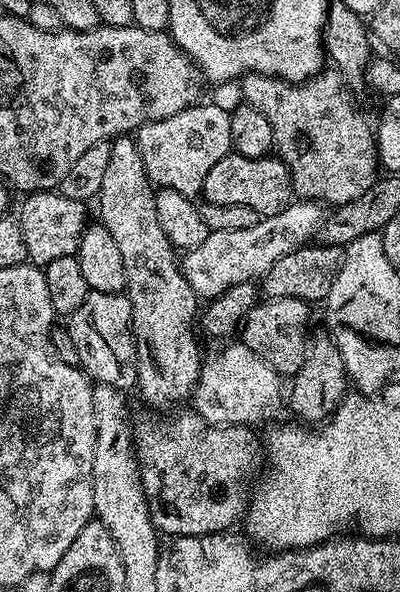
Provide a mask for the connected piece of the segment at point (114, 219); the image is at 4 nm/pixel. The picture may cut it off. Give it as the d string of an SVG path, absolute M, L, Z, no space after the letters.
M121 135L115 140L112 141L112 146L110 147L110 163L106 166L106 172L104 177L102 178L102 187L100 188L100 195L98 198L98 204L100 204L100 217L98 217L99 224L102 224L106 227L106 231L110 231L110 235L114 239L115 245L118 247L118 252L122 254L122 267L126 267L126 283L128 284L126 290L126 296L130 299L130 303L132 304L132 334L136 337L136 385L138 386L138 390L140 389L140 393L144 396L144 401L148 405L153 405L156 409L164 409L167 405L176 405L179 401L184 401L193 396L195 387L196 387L196 380L200 378L200 367L202 364L202 352L200 353L200 345L196 342L196 337L192 334L192 325L194 329L194 322L197 320L198 317L198 305L196 309L196 304L198 304L198 298L194 290L190 287L190 283L186 279L186 275L184 274L184 270L182 268L181 262L178 260L178 253L177 250L172 246L170 243L170 239L166 239L166 231L162 231L162 223L158 223L158 207L156 206L156 189L154 188L152 181L146 175L146 167L142 164L142 153L138 151L138 143L136 142L135 136L132 135Z

